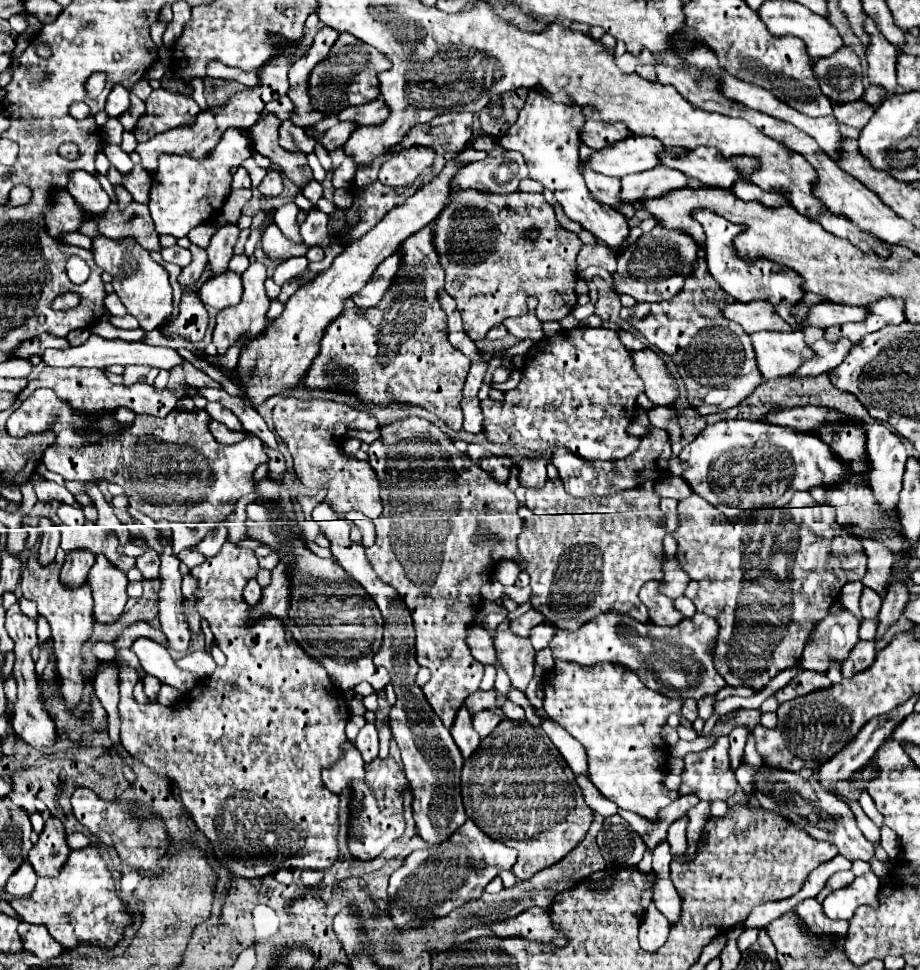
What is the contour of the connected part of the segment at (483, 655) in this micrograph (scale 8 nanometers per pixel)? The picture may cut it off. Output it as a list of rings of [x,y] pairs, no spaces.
[[[480,624],[470,626],[470,630],[468,630],[468,646],[472,650],[472,656],[476,656],[476,660],[480,660],[482,664],[496,662],[492,636],[488,634],[488,630],[484,626],[480,626]]]

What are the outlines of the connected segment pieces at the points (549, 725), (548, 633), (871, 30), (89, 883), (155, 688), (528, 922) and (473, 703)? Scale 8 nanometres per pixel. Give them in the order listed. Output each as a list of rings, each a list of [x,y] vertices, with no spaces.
[[[538,712],[542,718],[542,728],[548,734],[548,738],[552,740],[552,744],[560,750],[560,754],[564,756],[564,760],[568,762],[568,766],[572,768],[574,774],[588,774],[588,764],[586,764],[586,752],[580,746],[580,742],[576,742],[566,730],[562,730],[562,726],[556,724],[556,720],[546,718],[542,712]]]
[[[542,622],[532,628],[532,634],[528,638],[530,638],[534,650],[542,650],[548,646],[548,640],[552,638],[552,634],[554,634],[554,626],[550,622]]]
[[[870,18],[866,22],[868,22],[866,32],[870,36],[868,80],[870,80],[870,84],[882,86],[886,92],[894,92],[898,88],[896,68],[894,68],[898,50],[894,46],[890,46],[888,40],[884,40],[884,36],[880,34],[880,30],[876,28],[876,24]]]
[[[90,846],[70,852],[64,870],[60,870],[56,878],[38,878],[36,890],[32,890],[28,898],[8,898],[8,892],[4,892],[4,900],[20,918],[34,924],[46,924],[52,938],[64,948],[76,948],[80,942],[112,948],[122,938],[122,928],[132,920],[130,910],[116,896],[114,880],[102,856]]]
[[[144,676],[144,694],[148,696],[148,700],[154,704],[156,702],[156,696],[158,696],[158,692],[160,692],[160,686],[162,686],[162,682],[158,680],[158,678],[154,678],[154,676]]]
[[[532,906],[532,908],[520,912],[514,918],[508,918],[508,920],[472,926],[472,928],[456,934],[454,944],[476,940],[476,938],[486,936],[486,934],[494,934],[494,936],[524,936],[528,940],[552,942],[554,946],[564,946],[566,944],[566,936],[560,934],[560,932],[556,932],[550,926],[548,910],[538,908],[538,906]]]
[[[478,690],[474,694],[470,694],[466,700],[464,700],[464,706],[468,706],[470,714],[476,714],[476,712],[482,712],[482,710],[490,710],[494,704],[496,704],[496,692],[490,690],[490,692],[484,692],[484,690]]]

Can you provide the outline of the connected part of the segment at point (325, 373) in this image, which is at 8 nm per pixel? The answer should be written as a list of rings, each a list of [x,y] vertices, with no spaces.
[[[430,226],[410,236],[400,252],[404,256],[404,268],[400,268],[398,280],[408,282],[396,280],[396,294],[382,298],[374,310],[344,310],[326,328],[320,354],[312,362],[304,382],[312,388],[344,388],[376,404],[394,400],[418,404],[432,410],[450,428],[460,430],[464,422],[460,402],[470,360],[448,342],[446,314],[438,302],[414,302],[414,288],[444,288],[444,270],[432,246]]]

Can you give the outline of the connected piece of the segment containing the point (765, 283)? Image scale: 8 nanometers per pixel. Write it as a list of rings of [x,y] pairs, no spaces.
[[[694,210],[694,218],[704,226],[706,232],[706,260],[708,260],[708,268],[710,274],[714,276],[714,280],[720,284],[722,290],[726,290],[734,300],[738,302],[750,302],[750,300],[768,300],[776,312],[790,324],[796,326],[796,320],[790,318],[790,308],[792,304],[796,304],[802,296],[804,296],[804,288],[802,288],[802,280],[794,270],[788,270],[784,266],[760,260],[756,264],[744,262],[734,254],[734,236],[740,234],[744,228],[738,224],[732,224],[724,218],[720,218],[718,214],[710,212],[710,210]]]

